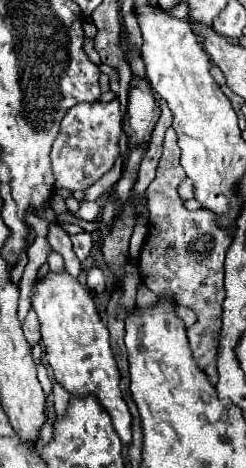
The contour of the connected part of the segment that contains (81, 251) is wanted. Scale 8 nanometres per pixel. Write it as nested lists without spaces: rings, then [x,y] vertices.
[[[80,232],[80,234],[76,234],[76,236],[70,236],[70,240],[72,240],[72,244],[74,244],[74,252],[76,252],[76,256],[80,258],[80,262],[86,260],[86,258],[90,256],[90,252],[92,252],[92,246],[94,246],[92,234],[90,234],[90,232]]]

